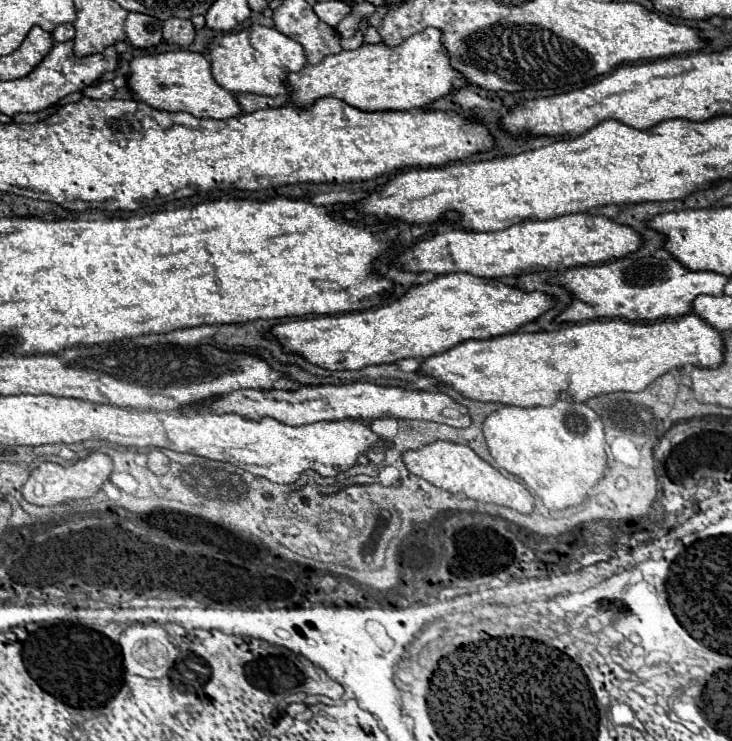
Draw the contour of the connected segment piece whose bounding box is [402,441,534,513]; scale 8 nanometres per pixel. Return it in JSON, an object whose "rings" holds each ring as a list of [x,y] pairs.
{"rings":[[[436,441],[436,443],[430,443],[428,447],[402,453],[402,459],[406,463],[406,469],[412,475],[422,477],[432,485],[446,489],[450,493],[464,493],[470,499],[476,499],[482,503],[506,505],[520,513],[530,513],[534,509],[534,497],[520,481],[504,477],[498,469],[494,469],[490,463],[480,459],[468,445],[452,443],[452,441]]]}

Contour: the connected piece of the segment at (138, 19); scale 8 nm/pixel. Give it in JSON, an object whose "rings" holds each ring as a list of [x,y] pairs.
{"rings":[[[134,11],[128,13],[124,31],[128,41],[140,49],[154,47],[162,41],[162,21],[144,13],[134,13]]]}

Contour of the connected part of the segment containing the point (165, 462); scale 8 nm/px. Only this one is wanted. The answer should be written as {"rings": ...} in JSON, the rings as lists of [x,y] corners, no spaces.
{"rings":[[[152,449],[148,453],[148,467],[150,471],[154,471],[156,475],[164,475],[170,467],[170,459],[160,451],[160,449]]]}

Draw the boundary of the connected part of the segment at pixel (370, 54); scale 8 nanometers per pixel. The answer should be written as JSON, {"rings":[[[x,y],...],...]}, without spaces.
{"rings":[[[428,27],[422,33],[412,35],[402,45],[392,49],[386,47],[384,43],[362,45],[354,51],[340,51],[338,55],[324,57],[322,63],[318,65],[306,65],[302,71],[290,73],[284,81],[284,87],[288,91],[290,103],[296,107],[310,107],[312,103],[316,103],[316,99],[336,97],[344,103],[352,103],[352,107],[360,107],[360,111],[410,111],[410,109],[422,109],[434,99],[448,95],[454,89],[454,79],[464,79],[464,77],[450,67],[450,61],[440,41],[440,31]]]}

